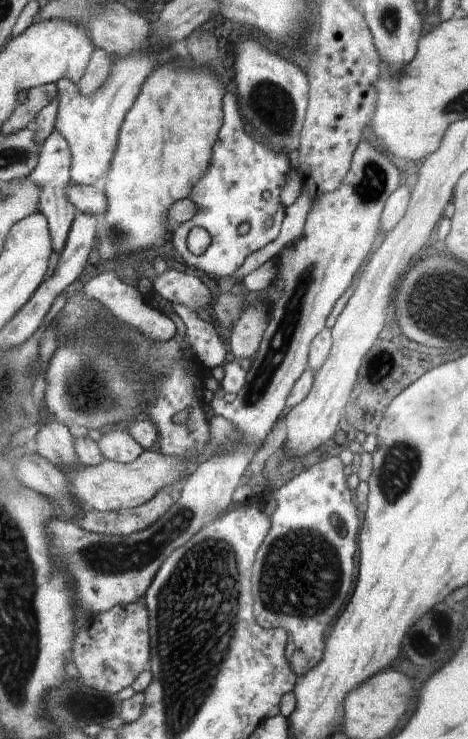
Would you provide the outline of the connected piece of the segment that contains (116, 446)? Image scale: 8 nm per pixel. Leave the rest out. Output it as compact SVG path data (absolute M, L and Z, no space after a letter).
M124 427L107 429L98 440L97 446L104 459L125 464L133 462L144 452Z

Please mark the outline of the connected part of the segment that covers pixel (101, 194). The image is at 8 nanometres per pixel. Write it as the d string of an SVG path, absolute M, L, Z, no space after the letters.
M104 178L92 187L80 187L72 185L70 182L67 198L79 213L93 215L94 217L106 215L109 208Z

